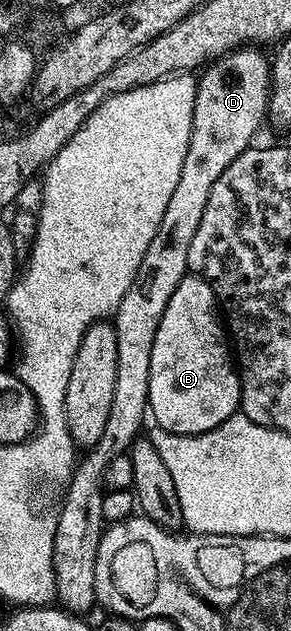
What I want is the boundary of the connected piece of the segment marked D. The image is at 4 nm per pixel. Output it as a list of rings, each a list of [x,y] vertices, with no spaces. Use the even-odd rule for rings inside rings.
[[[238,47],[230,52],[221,54],[220,57],[208,62],[200,70],[199,76],[196,78],[197,90],[195,91],[195,105],[194,105],[194,118],[191,119],[191,127],[193,130],[190,133],[190,145],[187,147],[186,159],[183,162],[183,167],[179,176],[179,183],[175,186],[175,191],[172,192],[171,199],[168,200],[167,209],[163,214],[163,219],[159,222],[159,229],[155,233],[155,237],[151,239],[150,246],[147,247],[146,254],[143,255],[143,261],[139,265],[138,274],[135,275],[134,282],[131,287],[127,288],[127,293],[123,295],[122,301],[119,303],[115,312],[115,328],[117,330],[117,366],[115,367],[115,395],[111,395],[111,411],[107,415],[107,423],[103,427],[103,435],[99,435],[99,443],[88,446],[84,450],[85,458],[78,460],[73,466],[73,475],[69,479],[69,484],[64,486],[63,496],[59,501],[59,508],[57,511],[57,526],[55,527],[55,551],[53,552],[53,566],[55,567],[55,581],[57,583],[57,596],[56,600],[68,612],[74,615],[85,615],[89,608],[94,608],[97,596],[95,595],[95,559],[99,555],[99,543],[101,542],[101,534],[107,528],[107,522],[103,515],[103,499],[105,498],[106,490],[103,488],[105,485],[105,472],[111,463],[111,459],[115,459],[115,455],[120,453],[128,453],[129,448],[133,446],[133,442],[137,440],[141,430],[141,424],[144,423],[145,417],[147,421],[147,410],[149,408],[149,384],[151,383],[151,355],[155,347],[155,331],[159,331],[159,319],[163,319],[163,311],[167,307],[167,299],[171,299],[171,295],[175,291],[175,287],[179,287],[179,283],[187,275],[189,269],[189,252],[191,251],[191,239],[195,239],[195,231],[199,227],[199,219],[203,219],[203,211],[207,207],[207,199],[211,195],[211,187],[215,187],[215,183],[219,179],[219,175],[223,175],[223,171],[232,163],[235,158],[254,144],[253,136],[257,133],[257,128],[261,125],[261,120],[266,120],[267,110],[269,107],[269,70],[271,68],[271,61],[268,56],[264,57],[260,53],[260,48],[257,47]]]

